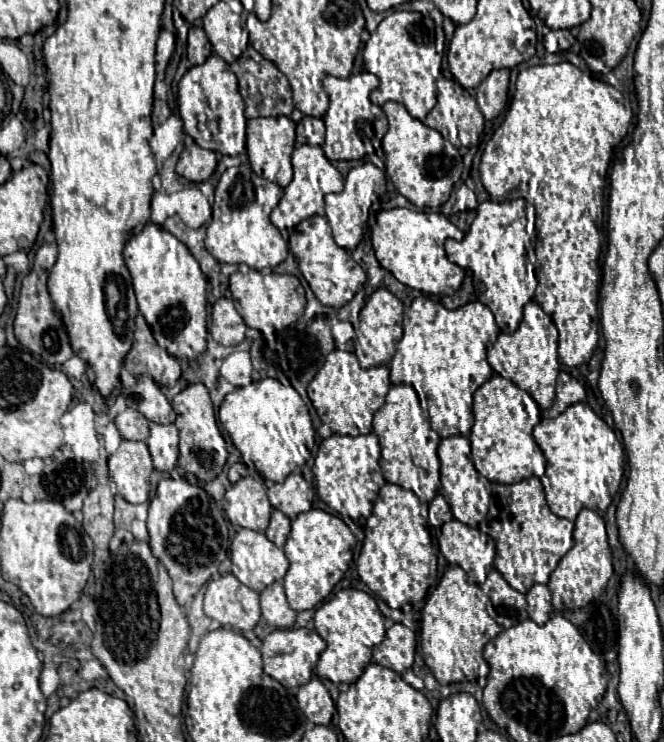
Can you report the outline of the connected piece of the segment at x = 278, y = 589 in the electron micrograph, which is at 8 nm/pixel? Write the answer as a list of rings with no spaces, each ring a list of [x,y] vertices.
[[[274,582],[260,592],[260,608],[262,618],[274,628],[292,628],[296,622],[296,612],[288,606],[280,582]]]

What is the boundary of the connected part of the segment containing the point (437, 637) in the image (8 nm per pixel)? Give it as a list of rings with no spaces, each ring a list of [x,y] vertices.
[[[448,568],[436,590],[430,594],[422,608],[420,644],[422,658],[440,684],[469,680],[481,688],[487,684],[489,666],[484,660],[483,649],[502,628],[486,612],[488,596],[478,584],[468,584],[462,568]]]

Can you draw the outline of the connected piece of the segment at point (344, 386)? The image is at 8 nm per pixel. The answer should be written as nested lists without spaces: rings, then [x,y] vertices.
[[[334,350],[328,354],[324,366],[308,384],[308,398],[316,408],[320,420],[330,426],[334,434],[360,436],[372,432],[372,416],[384,404],[386,392],[390,388],[390,370],[386,366],[360,368],[358,358],[352,352]]]

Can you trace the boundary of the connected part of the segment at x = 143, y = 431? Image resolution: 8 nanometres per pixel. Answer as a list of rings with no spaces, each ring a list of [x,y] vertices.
[[[126,408],[114,418],[114,426],[126,440],[146,440],[150,436],[150,422],[134,408]]]

